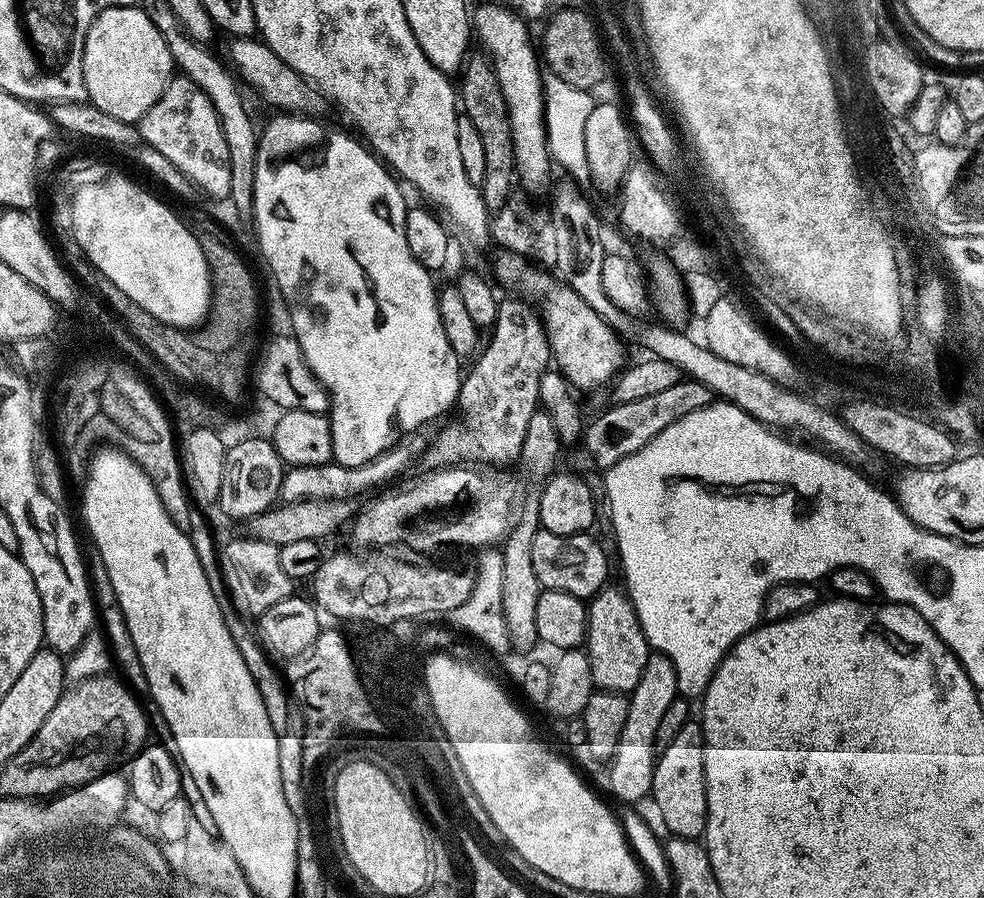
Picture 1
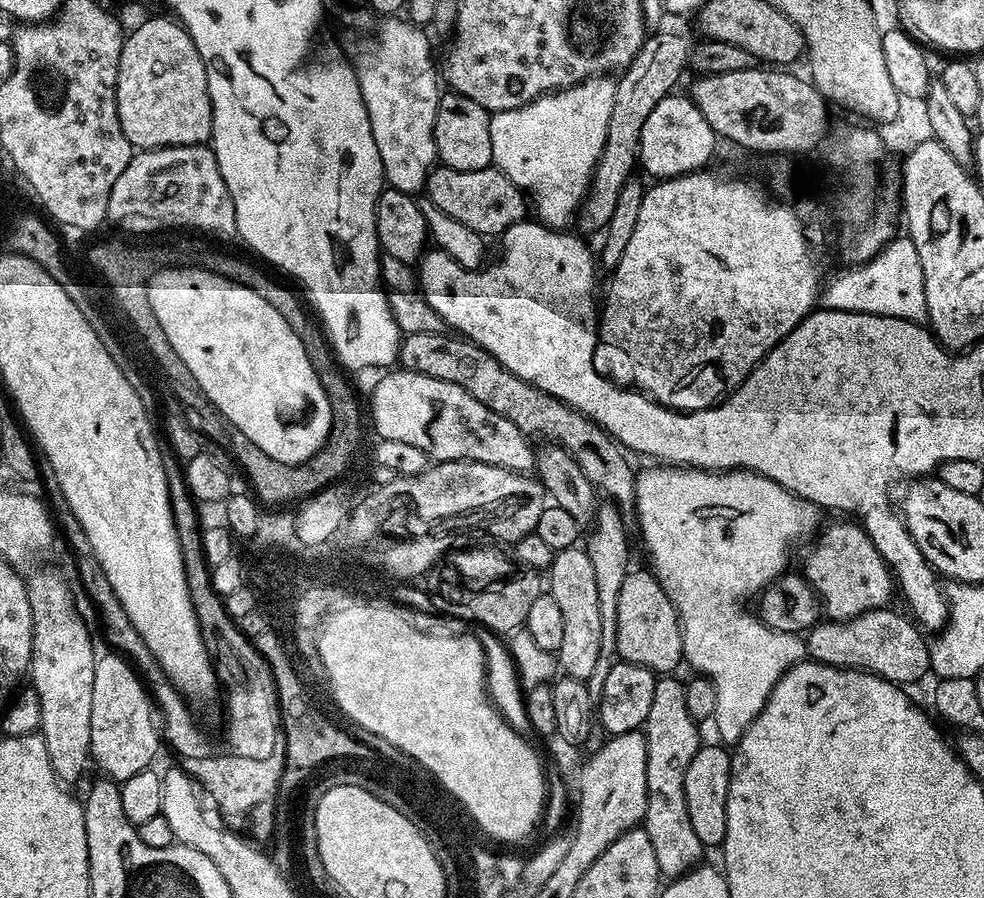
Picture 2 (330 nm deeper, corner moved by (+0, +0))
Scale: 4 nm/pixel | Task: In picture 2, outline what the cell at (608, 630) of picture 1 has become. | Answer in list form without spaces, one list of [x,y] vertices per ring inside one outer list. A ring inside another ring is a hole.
[[[629,571],[626,582],[622,582],[622,591],[618,594],[616,654],[620,660],[657,674],[675,673],[675,668],[684,660],[684,632],[676,607],[651,571]]]

